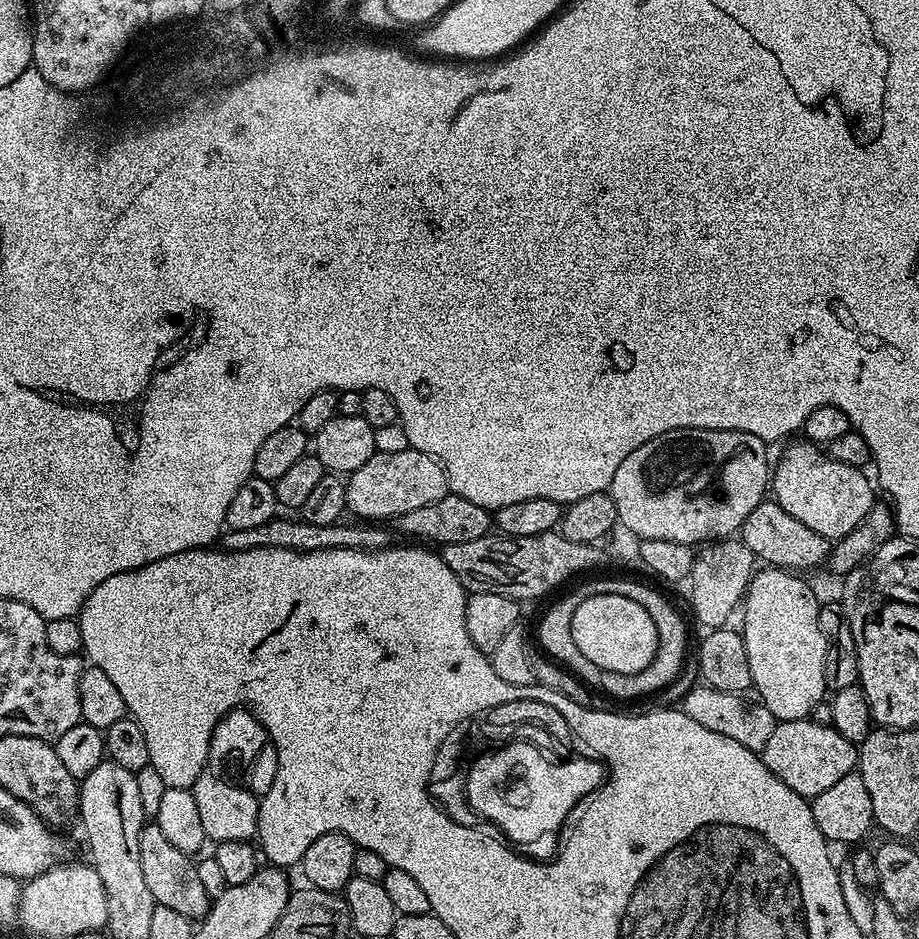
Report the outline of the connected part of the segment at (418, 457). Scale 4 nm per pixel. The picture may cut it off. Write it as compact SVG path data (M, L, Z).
M413 448L398 450L394 454L376 451L366 466L354 470L347 477L347 511L368 522L384 522L387 516L395 518L410 510L418 510L418 506L438 502L438 498L449 495L449 492L444 466L433 456Z

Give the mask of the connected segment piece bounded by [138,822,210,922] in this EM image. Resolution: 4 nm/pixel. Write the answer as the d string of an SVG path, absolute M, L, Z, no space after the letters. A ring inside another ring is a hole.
M155 822L145 823L138 838L138 859L142 865L142 875L150 894L157 904L170 906L178 914L183 914L188 920L199 922L210 907L210 898L198 879L197 861L191 855L171 842L166 842L166 834L162 834Z

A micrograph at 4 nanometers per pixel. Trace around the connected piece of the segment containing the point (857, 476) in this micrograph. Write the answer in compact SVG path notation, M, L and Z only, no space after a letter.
M799 442L800 444L792 444L780 456L780 461L775 461L774 467L770 472L770 496L775 504L782 510L786 510L786 514L798 518L798 522L810 526L810 530L822 534L829 542L841 540L843 536L849 536L866 518L866 514L870 512L874 503L872 497L872 488L874 492L874 484L871 479L868 480L863 475L861 469L854 466L846 466L841 460L835 460L829 456L823 447L809 444L807 442Z

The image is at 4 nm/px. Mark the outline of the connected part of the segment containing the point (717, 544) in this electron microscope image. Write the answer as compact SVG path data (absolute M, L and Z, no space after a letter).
M731 536L723 540L711 541L703 545L694 555L691 574L688 579L690 586L690 606L697 620L711 630L723 627L735 606L741 603L748 583L754 575L756 559L753 551L743 540Z

